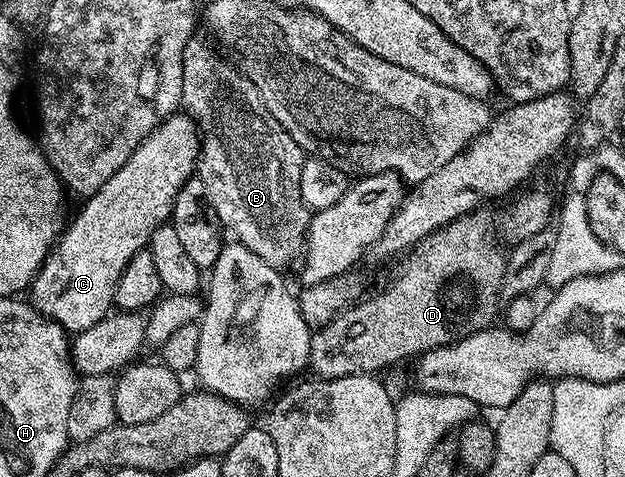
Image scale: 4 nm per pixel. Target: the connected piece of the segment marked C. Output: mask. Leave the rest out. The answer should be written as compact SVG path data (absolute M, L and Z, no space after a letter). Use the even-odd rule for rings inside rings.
M176 111L159 123L159 126L149 134L144 141L135 148L133 155L129 157L125 163L125 167L121 167L121 171L117 171L117 175L113 175L113 179L109 179L109 183L105 183L105 187L97 190L92 197L86 198L82 202L83 205L79 209L79 214L74 214L73 220L66 226L64 233L55 242L55 248L51 254L45 259L45 263L37 271L37 275L31 280L29 286L29 300L43 316L53 319L68 334L74 335L85 331L89 327L93 327L97 323L101 323L103 318L112 312L115 304L115 292L117 291L117 279L121 279L121 271L125 271L125 267L129 263L129 259L133 259L133 255L144 252L150 246L153 231L157 231L157 227L168 224L173 211L173 203L177 199L177 191L181 191L181 187L185 187L185 183L190 177L196 176L197 166L199 164L199 147L201 144L201 134L194 121L182 111Z

